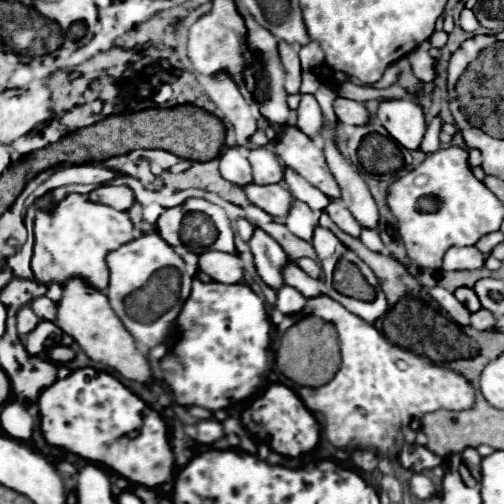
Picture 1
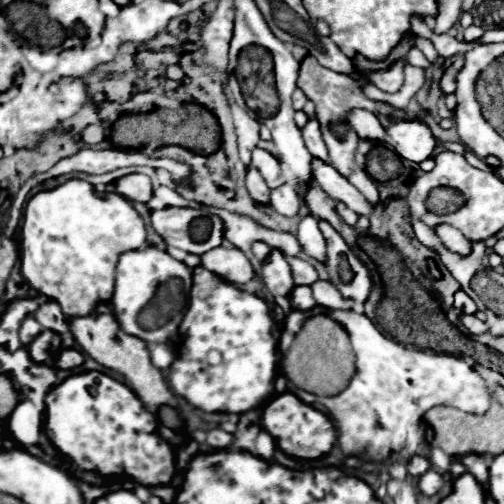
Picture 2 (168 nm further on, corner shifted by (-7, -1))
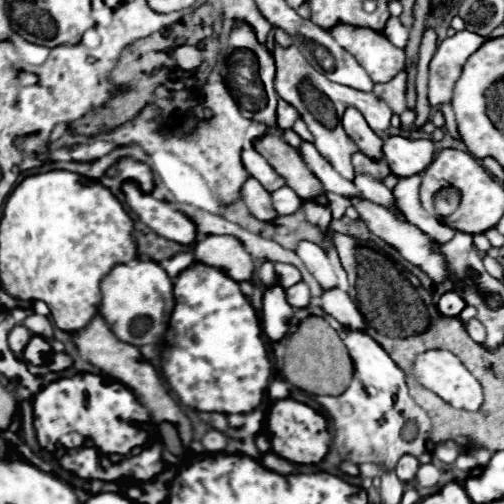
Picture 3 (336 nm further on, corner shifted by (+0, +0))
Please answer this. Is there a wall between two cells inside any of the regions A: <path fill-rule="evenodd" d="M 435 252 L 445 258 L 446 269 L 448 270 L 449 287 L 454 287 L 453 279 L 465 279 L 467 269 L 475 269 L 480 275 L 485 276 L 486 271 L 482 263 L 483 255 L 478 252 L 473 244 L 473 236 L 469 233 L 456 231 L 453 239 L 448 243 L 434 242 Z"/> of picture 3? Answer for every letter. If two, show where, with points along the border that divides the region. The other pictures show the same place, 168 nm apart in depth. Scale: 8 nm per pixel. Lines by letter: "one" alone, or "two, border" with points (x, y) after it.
A: one

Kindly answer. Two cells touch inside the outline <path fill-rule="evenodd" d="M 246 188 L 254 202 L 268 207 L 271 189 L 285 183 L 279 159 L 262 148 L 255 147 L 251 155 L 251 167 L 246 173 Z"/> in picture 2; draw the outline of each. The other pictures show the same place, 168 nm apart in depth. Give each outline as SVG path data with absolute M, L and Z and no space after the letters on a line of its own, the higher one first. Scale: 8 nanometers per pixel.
M255 147L251 155L251 167L256 168L262 174L266 185L270 189L279 188L285 183L285 178L281 174L279 159L270 152L262 148Z
M249 167L249 169L247 169L245 182L246 188L248 189L247 191L250 193L252 200L268 207L271 189L266 185L260 171L256 170L256 168Z

